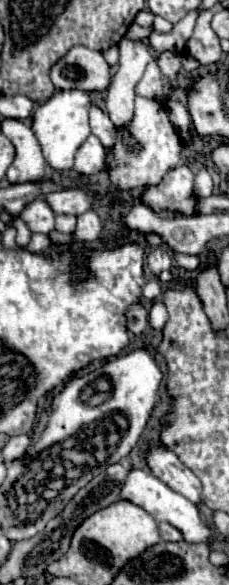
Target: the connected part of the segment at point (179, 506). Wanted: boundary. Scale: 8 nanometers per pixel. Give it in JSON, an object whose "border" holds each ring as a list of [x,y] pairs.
{"border":[[[132,468],[126,474],[126,484],[122,486],[120,492],[122,500],[128,500],[140,508],[144,508],[148,514],[152,514],[158,522],[168,522],[174,528],[178,528],[184,534],[186,542],[204,542],[210,544],[212,542],[212,532],[206,524],[202,524],[200,520],[200,512],[196,508],[196,504],[192,504],[190,500],[186,500],[184,496],[180,496],[178,492],[174,492],[168,484],[164,484],[162,480],[158,480],[152,472],[144,472],[138,468]]]}

